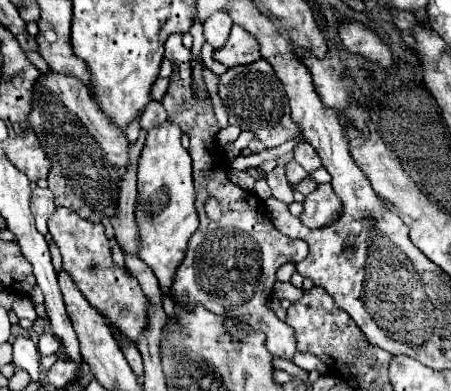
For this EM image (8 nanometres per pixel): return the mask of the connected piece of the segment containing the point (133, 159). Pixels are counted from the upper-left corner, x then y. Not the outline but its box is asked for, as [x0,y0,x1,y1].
[111,131,145,255]

